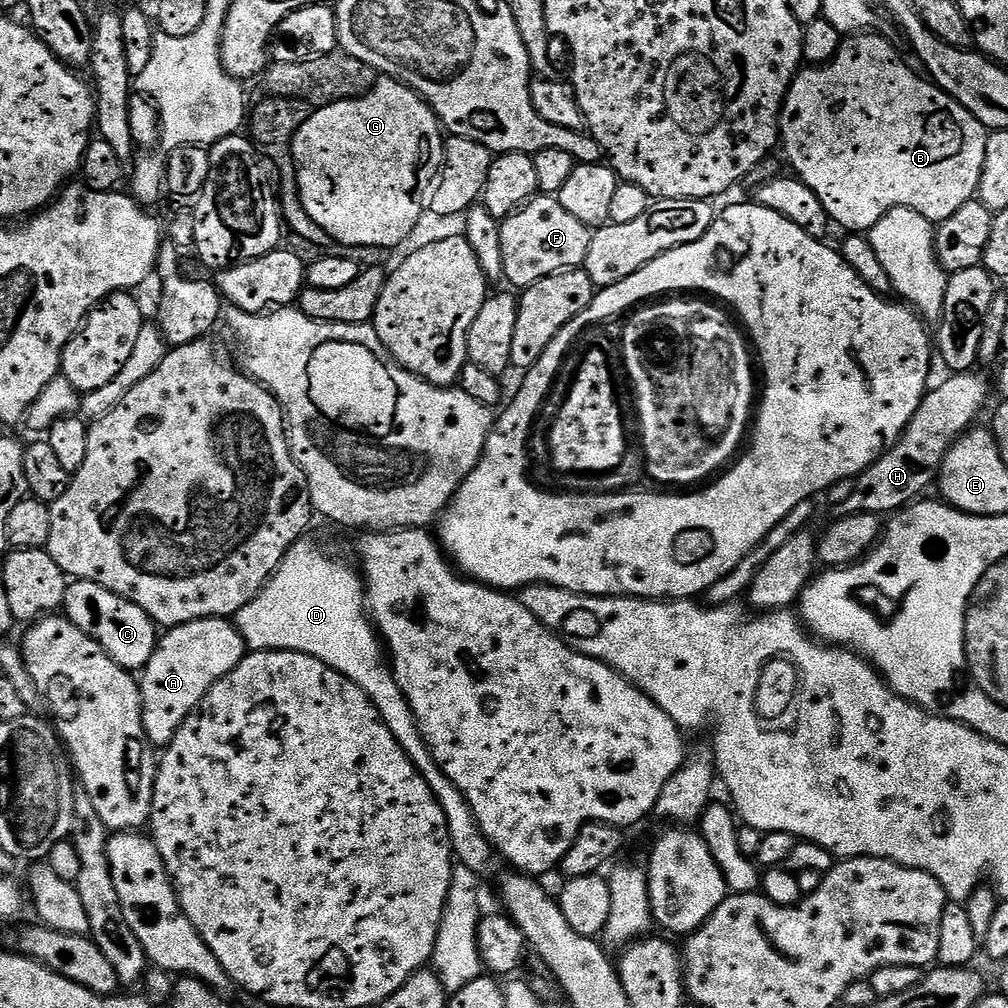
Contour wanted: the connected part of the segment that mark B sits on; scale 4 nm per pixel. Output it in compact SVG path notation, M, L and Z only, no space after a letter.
M865 30L859 34L849 35L839 41L836 55L831 60L821 63L819 66L804 66L792 79L788 87L788 93L784 99L784 107L780 109L780 138L779 147L784 147L784 156L788 164L793 168L795 179L801 180L814 194L818 194L818 202L826 206L829 221L841 224L848 228L849 233L867 233L886 213L895 208L909 208L926 219L939 222L950 218L950 214L958 214L966 202L970 202L980 191L980 179L986 162L986 142L990 135L989 129L984 127L970 110L966 110L950 94L946 94L925 78L919 71L915 72L906 61L900 57L900 52L884 36L871 36L871 31Z

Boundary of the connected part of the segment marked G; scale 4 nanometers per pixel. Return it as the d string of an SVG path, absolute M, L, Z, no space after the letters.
M391 78L377 79L376 83L364 96L356 96L352 100L339 100L337 104L327 104L325 108L317 108L298 134L292 140L292 157L296 163L296 187L300 192L300 204L303 215L311 218L326 234L332 236L337 245L344 244L348 248L382 248L391 250L396 248L408 235L417 231L420 216L426 210L426 201L437 183L444 167L444 141L446 133L434 110L427 104L413 88L407 88L400 80Z

